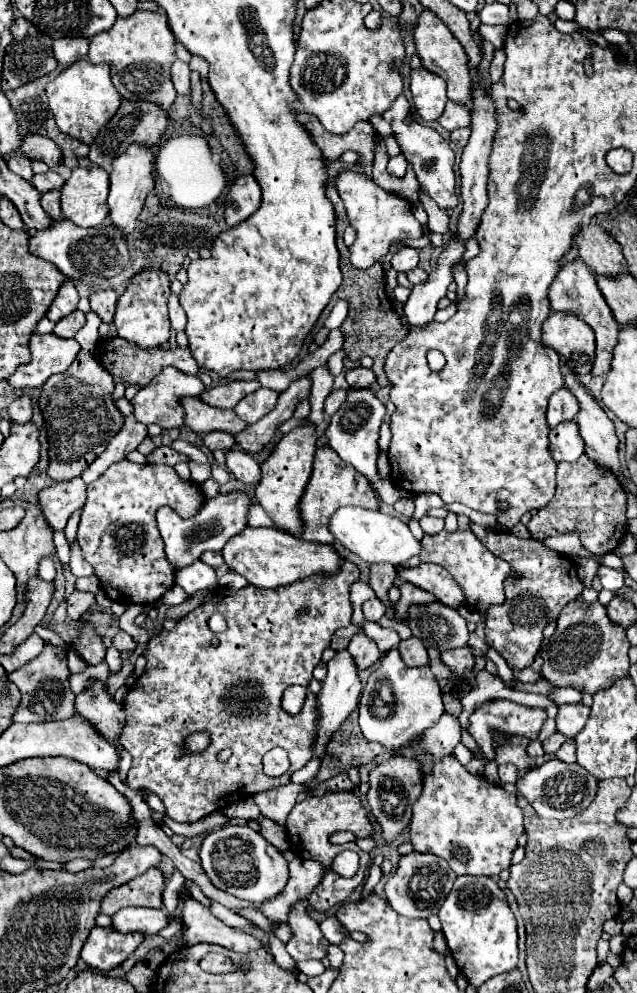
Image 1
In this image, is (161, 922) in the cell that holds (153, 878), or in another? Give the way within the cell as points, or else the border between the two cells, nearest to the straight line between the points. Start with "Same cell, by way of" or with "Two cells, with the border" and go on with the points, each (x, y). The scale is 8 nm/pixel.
Two cells, with the border (110, 917), (114, 916), (115, 912), (118, 912), (120, 909), (126, 907), (145, 907), (156, 909), (164, 907)

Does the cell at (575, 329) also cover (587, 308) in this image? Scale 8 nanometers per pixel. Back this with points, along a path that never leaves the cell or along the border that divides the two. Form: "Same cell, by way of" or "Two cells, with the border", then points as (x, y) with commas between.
Two cells, with the border (552, 311), (578, 316), (591, 326), (596, 338), (596, 358), (591, 373)

